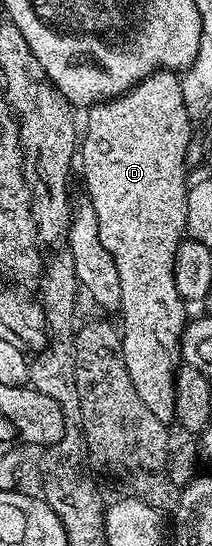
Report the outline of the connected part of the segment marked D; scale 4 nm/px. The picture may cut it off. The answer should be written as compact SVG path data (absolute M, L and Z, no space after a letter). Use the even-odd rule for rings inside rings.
M176 72L152 73L121 96L112 97L109 101L101 101L92 106L88 110L89 122L86 125L84 122L83 136L79 141L79 173L81 169L81 177L85 180L84 192L91 199L91 207L95 207L95 219L99 219L99 239L103 239L103 247L107 247L107 251L111 251L111 259L115 259L115 267L119 271L119 295L121 296L119 332L121 335L121 354L125 360L127 375L131 375L131 383L135 383L135 391L139 391L139 399L143 399L143 403L147 403L147 411L151 411L151 415L155 415L155 419L166 423L174 420L174 405L176 403L174 376L181 361L181 336L187 324L187 316L185 317L187 303L175 287L173 264L175 263L177 248L181 246L187 233L185 220L187 219L189 185L187 180L185 181L185 169L187 170L185 155L189 150L190 141L194 140L195 137L195 133L193 133L193 122L195 121L184 103L180 83L181 78Z

